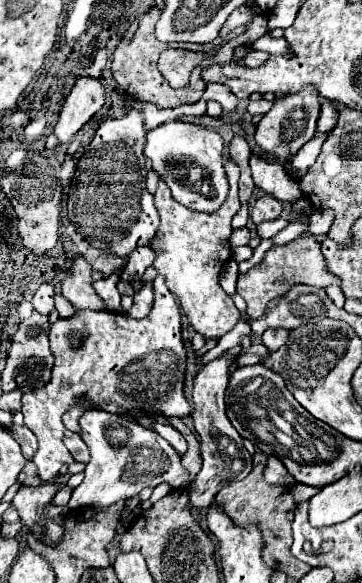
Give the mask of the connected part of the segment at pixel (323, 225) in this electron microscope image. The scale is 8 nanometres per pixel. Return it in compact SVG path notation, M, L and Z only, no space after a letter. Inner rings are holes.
M317 210L317 212L313 212L313 216L309 220L309 234L323 238L327 234L331 222L333 222L331 210Z

